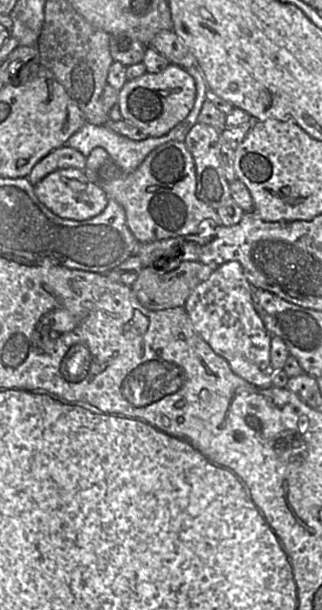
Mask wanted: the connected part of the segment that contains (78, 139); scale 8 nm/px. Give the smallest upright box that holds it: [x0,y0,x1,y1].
[66,67,208,173]

